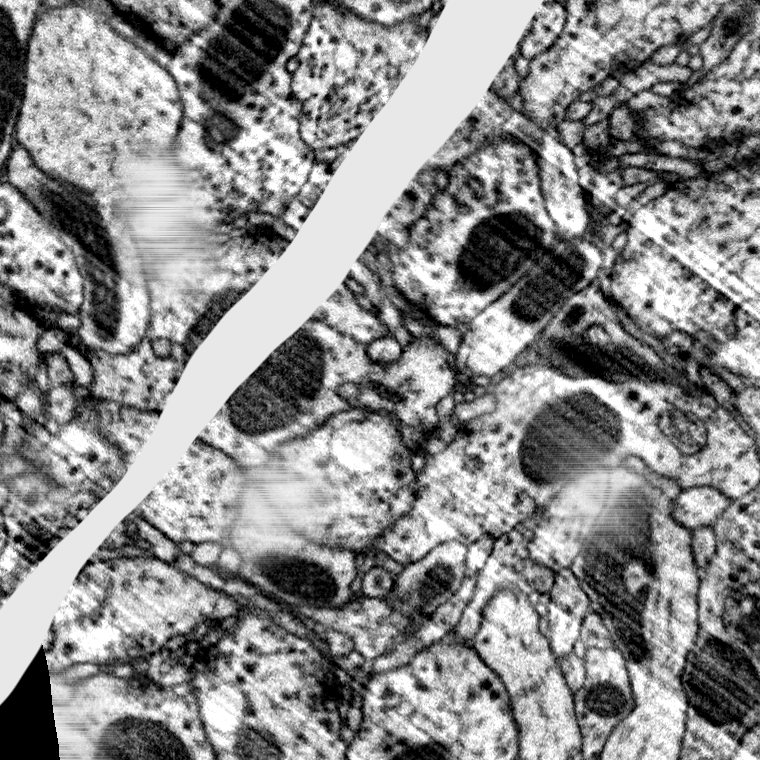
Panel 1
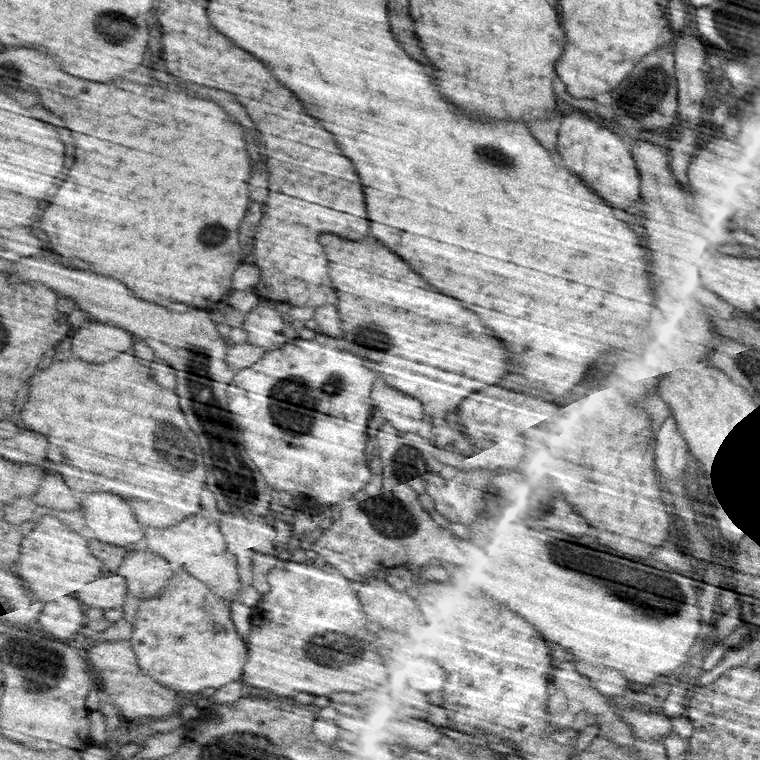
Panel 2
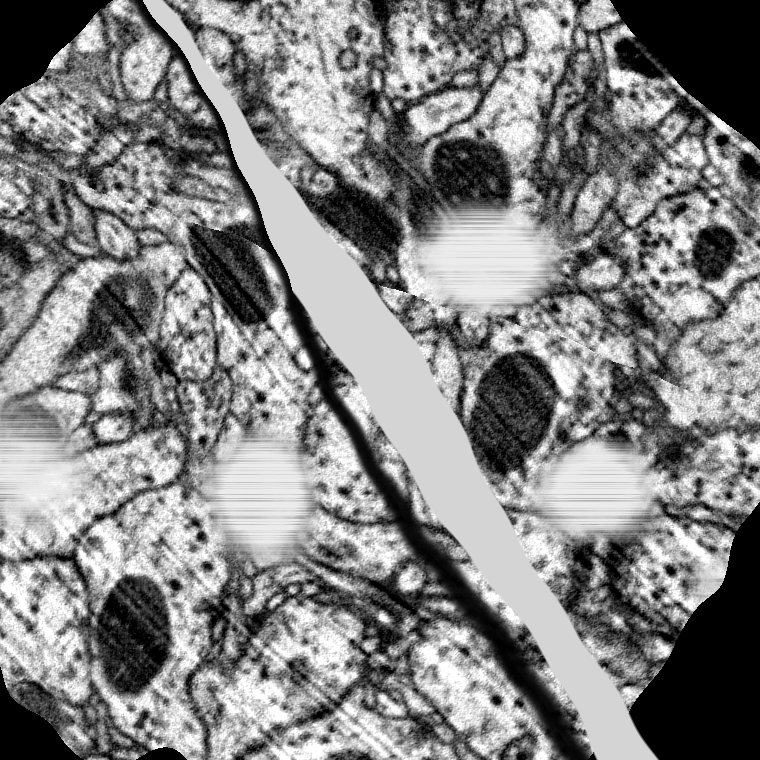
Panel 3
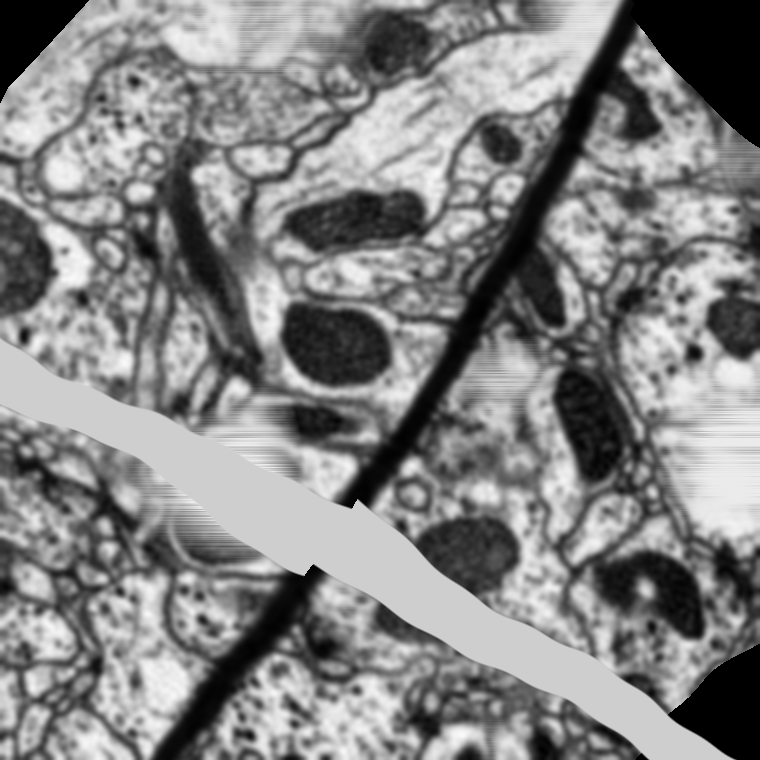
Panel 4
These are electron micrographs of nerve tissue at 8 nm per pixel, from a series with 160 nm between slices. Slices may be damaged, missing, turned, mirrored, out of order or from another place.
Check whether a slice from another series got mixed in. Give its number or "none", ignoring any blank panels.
2

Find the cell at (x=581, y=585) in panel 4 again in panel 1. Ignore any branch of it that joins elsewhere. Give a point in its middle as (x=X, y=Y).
(x=70, y=460)

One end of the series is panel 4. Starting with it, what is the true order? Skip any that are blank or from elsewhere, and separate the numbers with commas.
4, 1, 3

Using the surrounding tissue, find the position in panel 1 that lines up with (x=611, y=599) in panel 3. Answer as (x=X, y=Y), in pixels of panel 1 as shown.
(x=33, y=411)

